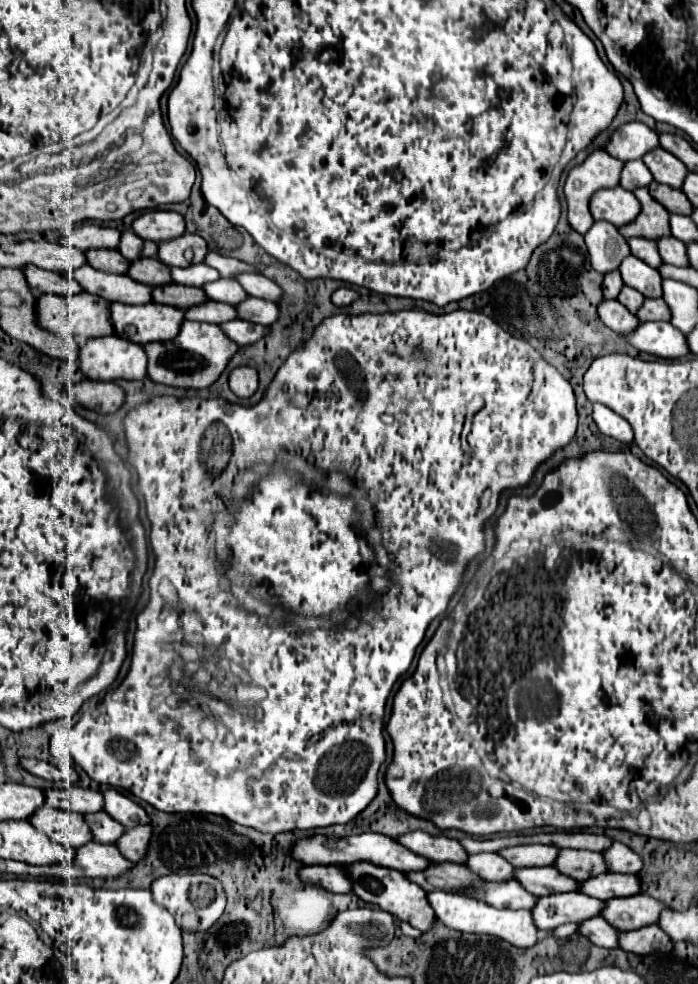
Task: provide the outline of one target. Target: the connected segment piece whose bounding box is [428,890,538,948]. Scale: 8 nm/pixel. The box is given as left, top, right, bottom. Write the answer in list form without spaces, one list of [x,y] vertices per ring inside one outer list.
[[[440,890],[428,892],[428,902],[430,902],[436,918],[442,924],[446,924],[448,928],[454,928],[458,932],[498,936],[518,948],[530,948],[538,940],[538,930],[532,922],[530,910],[498,910],[498,908],[492,908],[484,902],[478,902],[478,900],[472,900],[466,896],[458,896],[458,894],[450,894],[450,892],[440,892]]]

